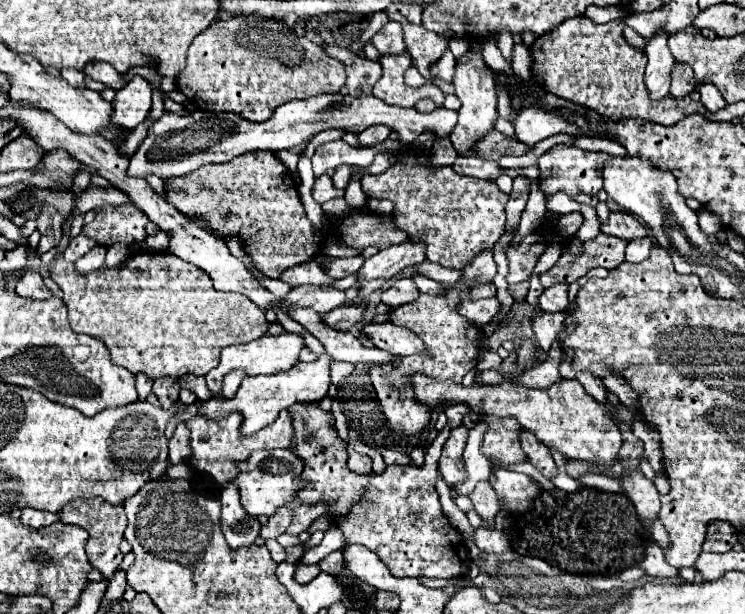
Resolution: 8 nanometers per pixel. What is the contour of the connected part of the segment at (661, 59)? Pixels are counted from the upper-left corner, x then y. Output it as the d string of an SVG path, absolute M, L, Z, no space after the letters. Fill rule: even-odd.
M659 32L659 36L655 36L655 40L649 40L645 48L645 54L649 58L645 70L645 86L651 100L663 100L669 94L675 58L669 52L667 38L667 32Z

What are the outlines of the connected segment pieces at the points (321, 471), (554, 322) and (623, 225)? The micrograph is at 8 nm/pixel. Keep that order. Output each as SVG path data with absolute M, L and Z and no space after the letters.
M305 402L305 404L295 404L289 408L289 414L293 418L293 430L295 430L295 438L293 438L293 452L303 460L303 472L295 476L295 484L299 484L301 488L297 490L297 498L305 504L305 506L317 506L317 504L325 504L333 516L335 526L343 532L345 538L345 548L349 544L361 544L365 548L369 548L371 552L375 552L379 556L379 560L383 560L383 564L387 564L389 572L397 578L459 578L465 576L469 572L469 550L465 548L463 536L459 530L455 530L447 516L443 514L441 502L439 502L439 494L435 490L435 482L437 482L437 462L441 456L441 448L447 440L447 428L441 430L437 434L437 444L431 444L425 456L425 464L423 466L413 466L413 464L388 465L381 474L371 472L371 474L357 474L353 470L347 468L347 446L345 442L339 438L337 428L331 424L335 422L333 412L319 408L317 404Z
M541 312L531 318L531 326L541 350L547 352L551 348L551 340L559 334L559 328L563 328L563 312Z
M611 212L609 220L605 224L601 224L601 232L619 236L625 240L635 240L635 238L647 236L647 228L629 212Z

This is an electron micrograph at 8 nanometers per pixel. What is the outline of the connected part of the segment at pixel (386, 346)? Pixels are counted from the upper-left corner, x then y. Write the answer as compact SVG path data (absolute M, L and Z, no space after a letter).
M391 322L365 324L361 334L369 338L377 348L387 350L395 356L411 356L411 354L423 352L423 342L419 336L415 336L407 328L393 326Z

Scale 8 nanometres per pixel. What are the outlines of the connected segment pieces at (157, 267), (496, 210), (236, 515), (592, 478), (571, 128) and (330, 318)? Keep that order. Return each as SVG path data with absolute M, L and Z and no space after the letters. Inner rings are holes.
M133 252L127 262L121 262L115 268L103 266L85 276L79 274L73 264L59 258L51 264L51 276L65 294L63 302L69 310L69 324L73 332L103 340L111 352L111 360L123 368L129 368L133 374L145 372L151 378L179 378L185 372L207 374L211 368L215 368L215 364L219 364L221 348L237 342L251 342L263 336L269 326L263 310L247 296L239 292L217 292L213 284L205 280L209 278L207 272L165 252Z
M393 164L383 174L365 174L361 176L361 188L367 198L377 200L391 200L395 204L395 210L391 218L395 220L397 228L407 232L411 242L423 242L425 244L425 256L429 262L437 262L445 268L463 268L475 252L481 252L483 248L493 248L495 242L503 234L503 222L505 222L505 204L509 200L507 194L503 194L495 182L479 180L473 176L461 176L451 166L407 166L407 164Z
M229 486L221 494L221 530L231 548L251 546L259 536L261 524L255 516L247 516L247 512L239 504L239 490Z
M587 472L581 476L579 480L583 486L591 486L591 488L599 488L599 490L607 490L607 492L623 492L621 490L621 480L619 478L609 478L603 474L595 474L595 472Z
M529 100L527 108L519 110L519 116L515 122L515 132L517 132L517 140L521 140L527 146L533 146L559 132L605 139L603 132L598 130L579 132L575 128L575 124L567 124L567 120L563 120L563 116L551 116L551 112L539 112L539 108L535 108L535 100Z
M345 304L345 306L339 306L327 314L323 314L323 322L335 330L351 330L351 326L355 322L359 322L363 318L363 310L365 306L351 306L351 304Z

